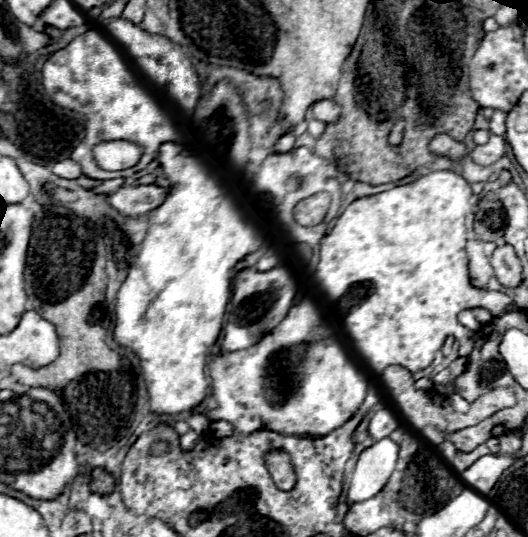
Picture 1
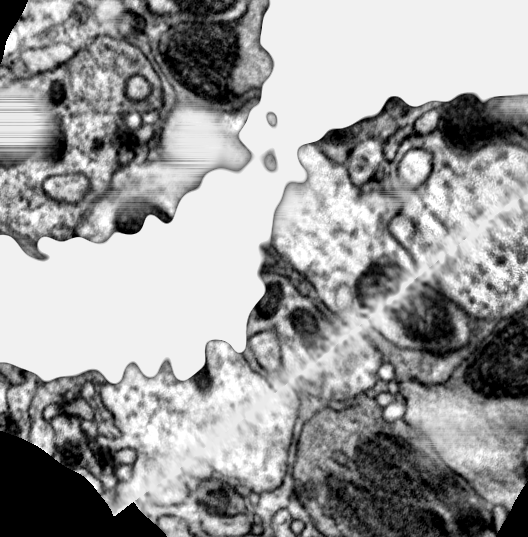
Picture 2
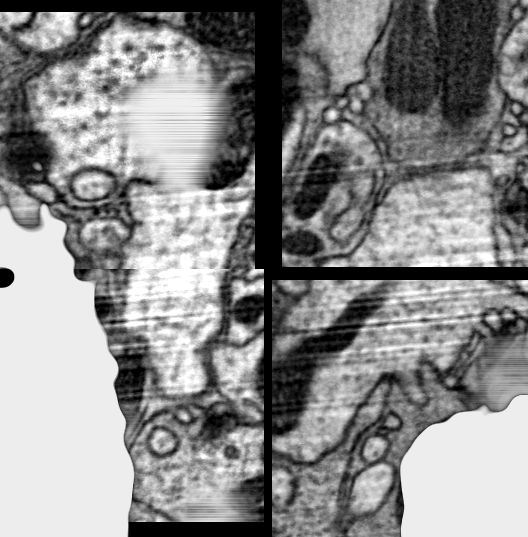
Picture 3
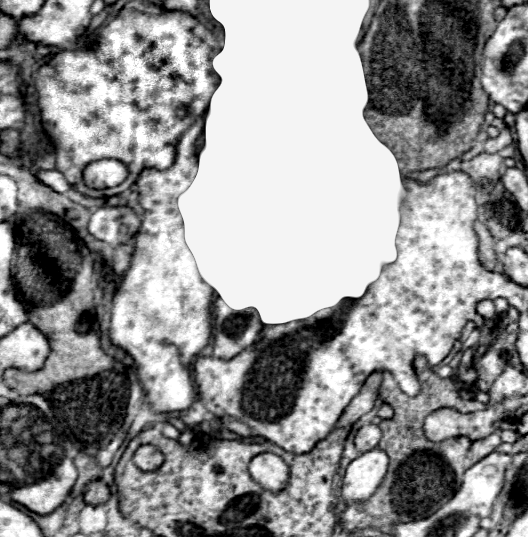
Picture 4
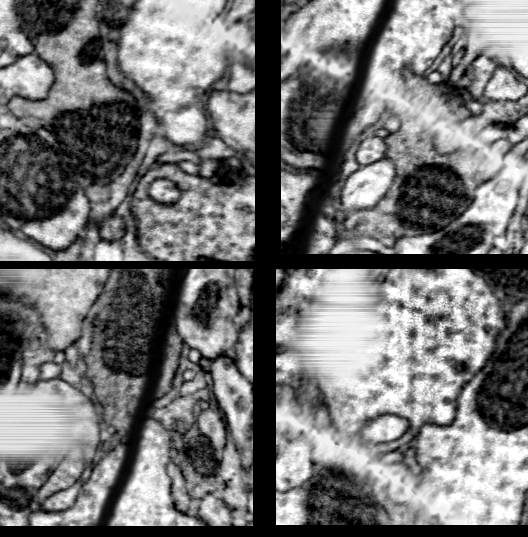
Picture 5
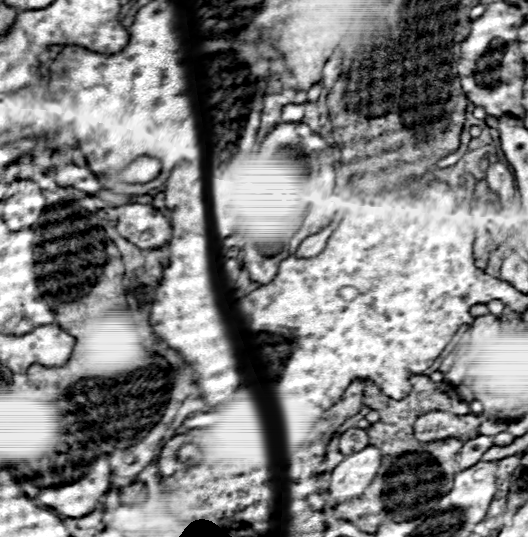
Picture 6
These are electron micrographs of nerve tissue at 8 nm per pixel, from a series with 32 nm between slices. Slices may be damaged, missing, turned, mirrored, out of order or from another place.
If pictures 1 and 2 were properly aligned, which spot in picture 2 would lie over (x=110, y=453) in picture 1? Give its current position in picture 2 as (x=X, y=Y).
(x=153, y=42)

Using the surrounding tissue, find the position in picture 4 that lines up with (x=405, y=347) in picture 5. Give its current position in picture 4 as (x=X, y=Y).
(x=128, y=93)

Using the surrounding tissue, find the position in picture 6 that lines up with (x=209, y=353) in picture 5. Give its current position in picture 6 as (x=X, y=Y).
(x=493, y=109)

